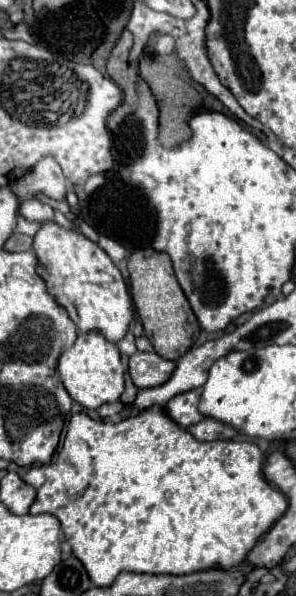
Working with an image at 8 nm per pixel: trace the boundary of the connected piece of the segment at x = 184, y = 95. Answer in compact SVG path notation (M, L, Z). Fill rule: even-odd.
M149 52L149 64L141 64L139 74L149 84L151 94L157 100L157 106L159 106L159 142L167 148L191 138L191 128L189 128L187 120L199 106L209 108L209 110L227 112L227 108L213 94L209 94L201 84L191 80L187 70L183 68L183 64L175 56L171 58L171 56L161 56L161 54ZM149 76L157 76L157 78L151 78L151 82L149 82Z

